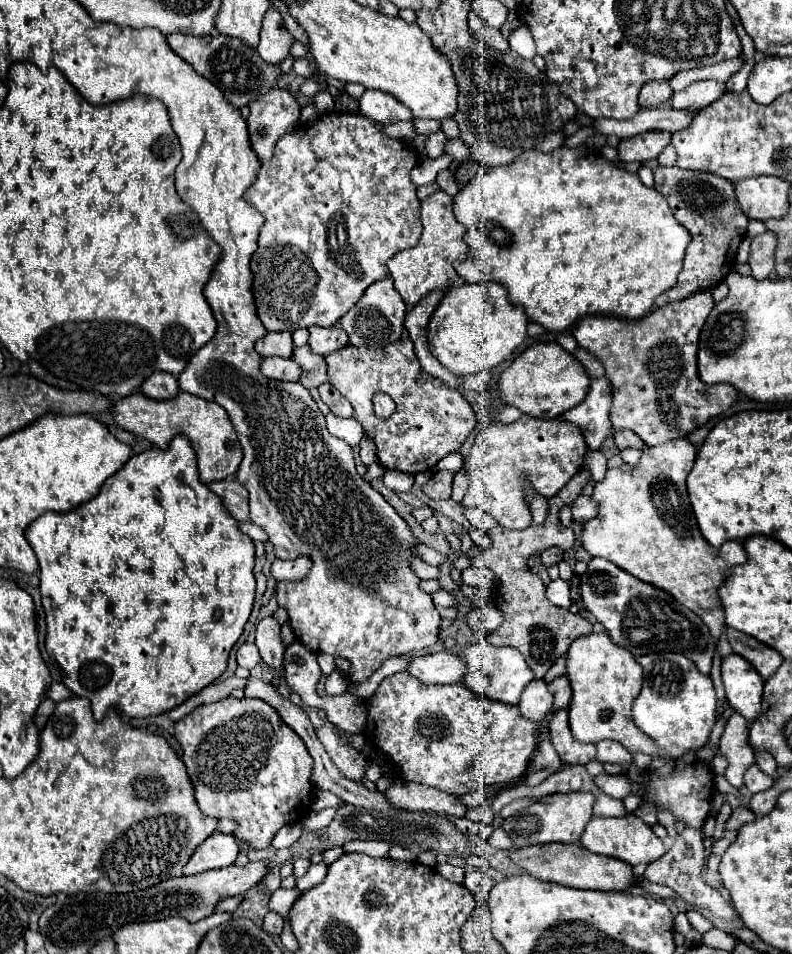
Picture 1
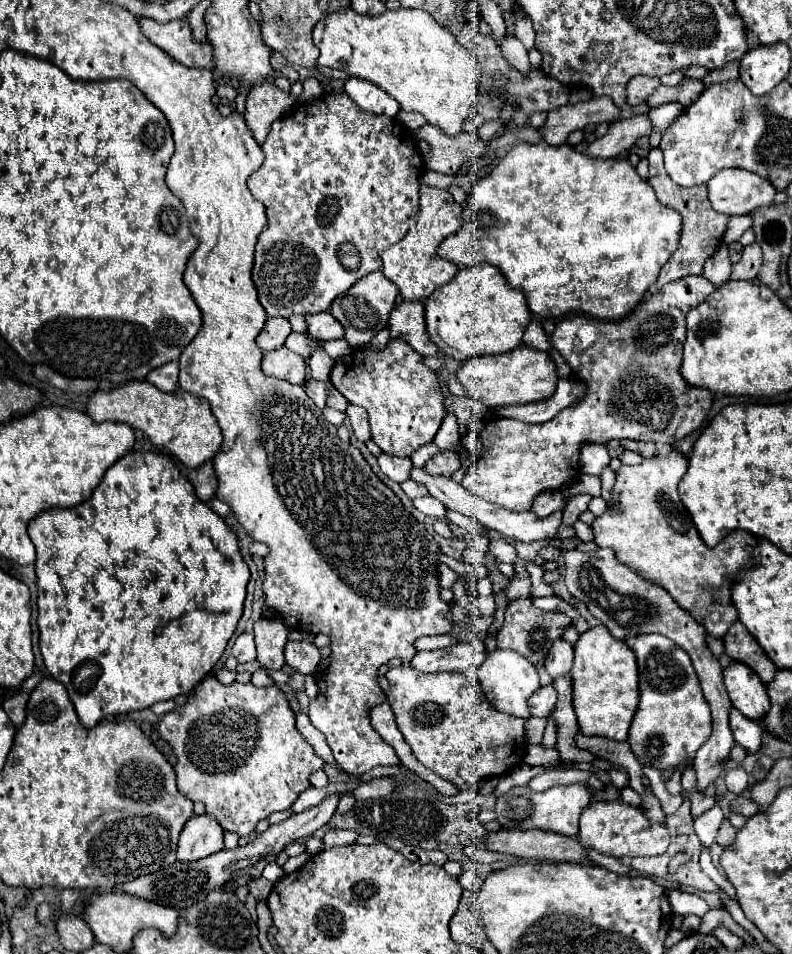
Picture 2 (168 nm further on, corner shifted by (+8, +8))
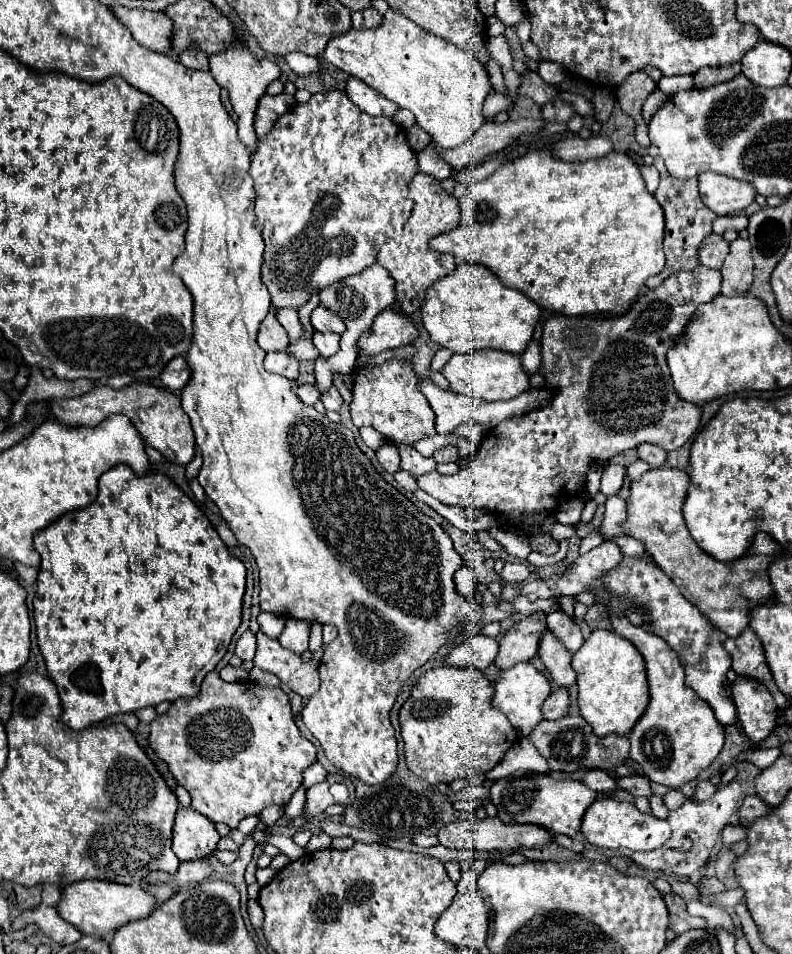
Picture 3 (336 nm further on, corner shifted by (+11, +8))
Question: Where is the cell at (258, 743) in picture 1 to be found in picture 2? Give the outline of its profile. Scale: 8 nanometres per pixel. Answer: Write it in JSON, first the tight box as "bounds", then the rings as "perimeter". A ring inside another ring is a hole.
{"bounds":[158,675,322,837],"perimeter":[[[208,675],[186,705],[166,713],[158,723],[158,733],[168,741],[176,753],[178,791],[190,801],[202,801],[208,815],[212,815],[224,831],[246,837],[256,831],[258,821],[268,819],[276,811],[286,811],[298,795],[310,787],[310,775],[322,769],[322,761],[298,733],[294,713],[276,685],[256,687],[252,683],[222,685],[214,675]]]}

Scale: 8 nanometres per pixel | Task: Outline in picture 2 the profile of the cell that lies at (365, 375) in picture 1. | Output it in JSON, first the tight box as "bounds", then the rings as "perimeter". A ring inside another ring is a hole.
{"bounds":[332,339,446,457],"perimeter":[[[390,339],[382,351],[358,347],[348,363],[336,361],[332,385],[348,399],[368,411],[372,441],[394,457],[410,457],[418,447],[430,443],[446,419],[444,395],[438,375],[424,365],[424,359],[402,339]]]}

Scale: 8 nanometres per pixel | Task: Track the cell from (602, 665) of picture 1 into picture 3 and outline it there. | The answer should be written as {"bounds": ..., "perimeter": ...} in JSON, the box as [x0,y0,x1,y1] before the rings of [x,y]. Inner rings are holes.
{"bounds":[573,631,649,737],"perimeter":[[[593,631],[591,637],[583,643],[583,647],[573,655],[573,669],[577,673],[577,685],[579,685],[579,711],[583,719],[593,727],[593,731],[599,737],[617,733],[617,735],[627,735],[635,723],[643,717],[647,705],[649,705],[649,681],[647,681],[647,671],[645,671],[645,661],[643,655],[637,651],[637,647],[619,637],[613,631]]]}

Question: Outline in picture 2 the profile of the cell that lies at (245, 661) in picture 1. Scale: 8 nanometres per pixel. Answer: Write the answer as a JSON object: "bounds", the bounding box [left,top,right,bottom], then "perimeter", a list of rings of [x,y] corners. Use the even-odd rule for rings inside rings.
{"bounds":[232,633,256,663],"perimeter":[[[242,633],[234,641],[232,655],[238,659],[238,663],[254,661],[256,659],[256,647],[254,647],[254,635],[252,633]]]}

